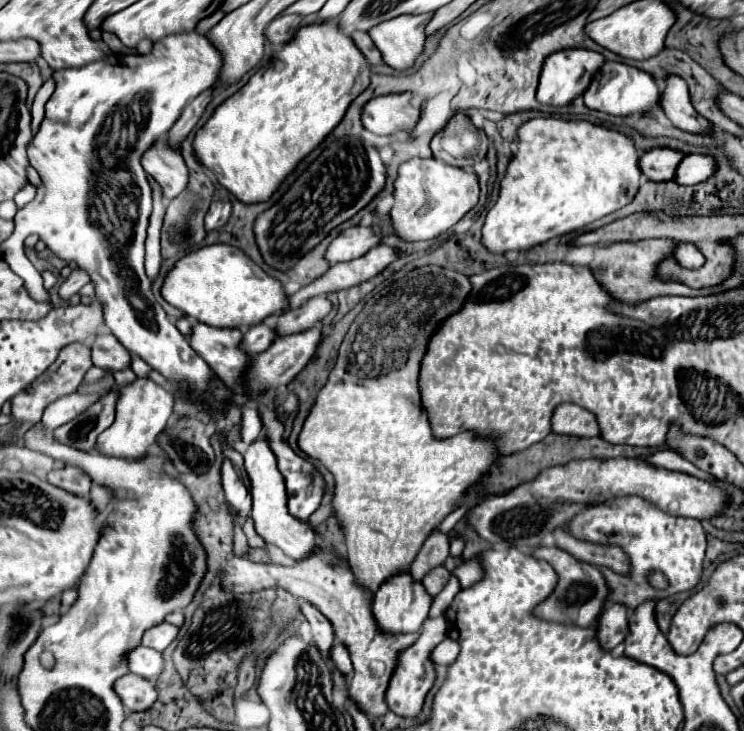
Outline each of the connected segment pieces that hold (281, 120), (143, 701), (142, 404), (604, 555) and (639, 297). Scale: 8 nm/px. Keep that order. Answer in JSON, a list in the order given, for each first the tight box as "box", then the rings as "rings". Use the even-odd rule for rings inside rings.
[{"box":[195,18,371,204],"rings":[[[339,18],[301,26],[291,42],[273,54],[271,64],[263,72],[255,72],[251,80],[233,96],[229,96],[205,122],[195,136],[197,158],[215,172],[223,184],[241,202],[253,204],[271,198],[283,178],[315,150],[323,138],[341,122],[349,104],[369,86],[371,68],[351,36],[339,28]]]},{"box":[113,674,155,712],"rings":[[[125,674],[113,684],[113,690],[131,712],[147,710],[155,702],[155,686],[141,676]]]},{"box":[97,378,175,460],"rings":[[[135,378],[133,382],[121,386],[117,392],[119,392],[119,398],[117,398],[117,406],[115,406],[115,410],[117,410],[115,422],[105,432],[99,434],[97,452],[115,456],[115,458],[137,460],[147,454],[149,446],[155,444],[157,434],[165,428],[169,416],[173,414],[175,396],[171,390],[155,384],[149,378]]]},{"box":[553,526,629,574],"rings":[[[559,526],[553,534],[557,540],[557,546],[571,552],[575,558],[591,562],[593,566],[599,566],[599,568],[609,568],[617,574],[629,572],[629,558],[619,546],[601,546],[601,544],[577,540],[571,534],[567,534],[563,526]]]},{"box":[589,240,703,306],"rings":[[[639,240],[639,244],[599,246],[589,262],[589,270],[613,300],[629,306],[647,302],[655,296],[701,296],[703,290],[693,290],[685,284],[659,284],[659,280],[651,280],[651,268],[655,268],[655,260],[659,260],[663,252],[671,252],[671,244],[667,244],[667,240]]]}]

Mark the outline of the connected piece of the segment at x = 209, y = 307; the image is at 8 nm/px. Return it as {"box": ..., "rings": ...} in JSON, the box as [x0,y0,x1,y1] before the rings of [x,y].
{"box":[161,244,287,328],"rings":[[[227,244],[203,246],[177,260],[165,274],[161,296],[185,316],[215,328],[253,326],[287,308],[283,286],[251,262],[243,250]]]}

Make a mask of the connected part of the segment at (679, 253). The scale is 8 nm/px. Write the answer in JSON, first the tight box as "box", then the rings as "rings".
{"box":[675,244,703,270],"rings":[[[681,244],[679,248],[675,248],[675,258],[679,260],[679,264],[683,264],[683,268],[695,270],[703,266],[703,254],[693,244]]]}

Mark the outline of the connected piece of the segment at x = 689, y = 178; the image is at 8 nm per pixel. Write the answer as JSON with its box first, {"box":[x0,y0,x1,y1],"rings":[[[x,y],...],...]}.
{"box":[675,154,717,186],"rings":[[[691,154],[683,160],[683,164],[679,164],[679,174],[675,176],[675,182],[683,186],[693,186],[711,178],[715,170],[717,170],[717,160],[713,156]]]}

